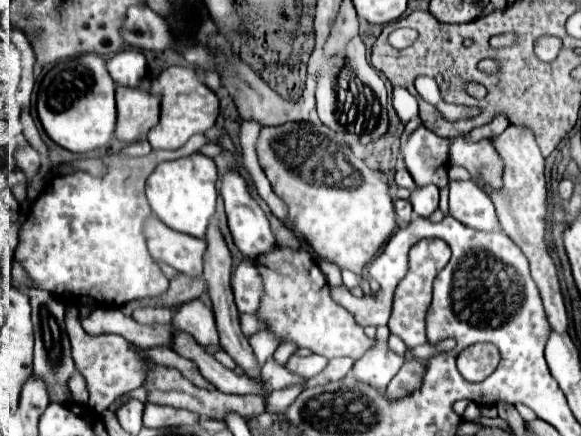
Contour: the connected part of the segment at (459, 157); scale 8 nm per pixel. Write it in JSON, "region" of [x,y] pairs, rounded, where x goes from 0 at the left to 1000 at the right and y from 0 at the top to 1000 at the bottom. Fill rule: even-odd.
{"region":[[[795,305],[775,323],[771,365],[775,365],[775,378],[799,383],[819,424],[826,429],[840,424],[850,438],[864,433],[867,369],[850,342],[847,319],[809,328],[802,319],[802,305]]]}

